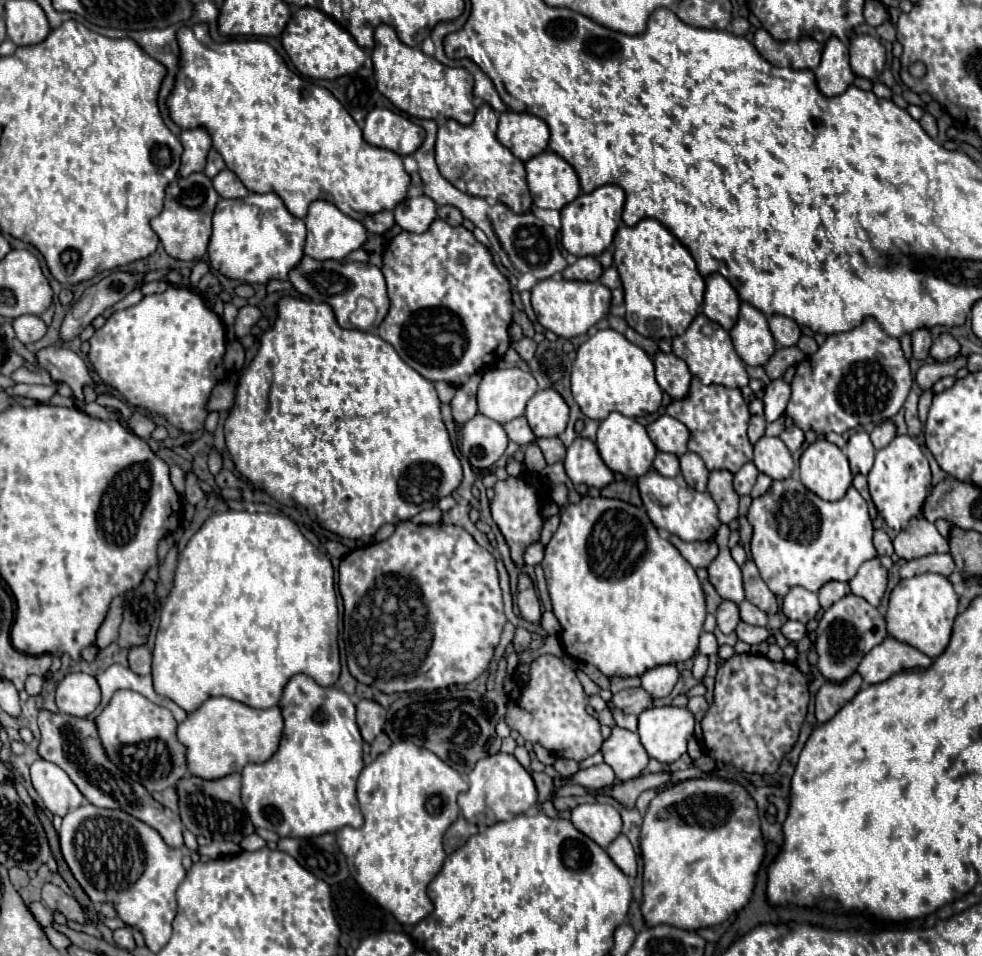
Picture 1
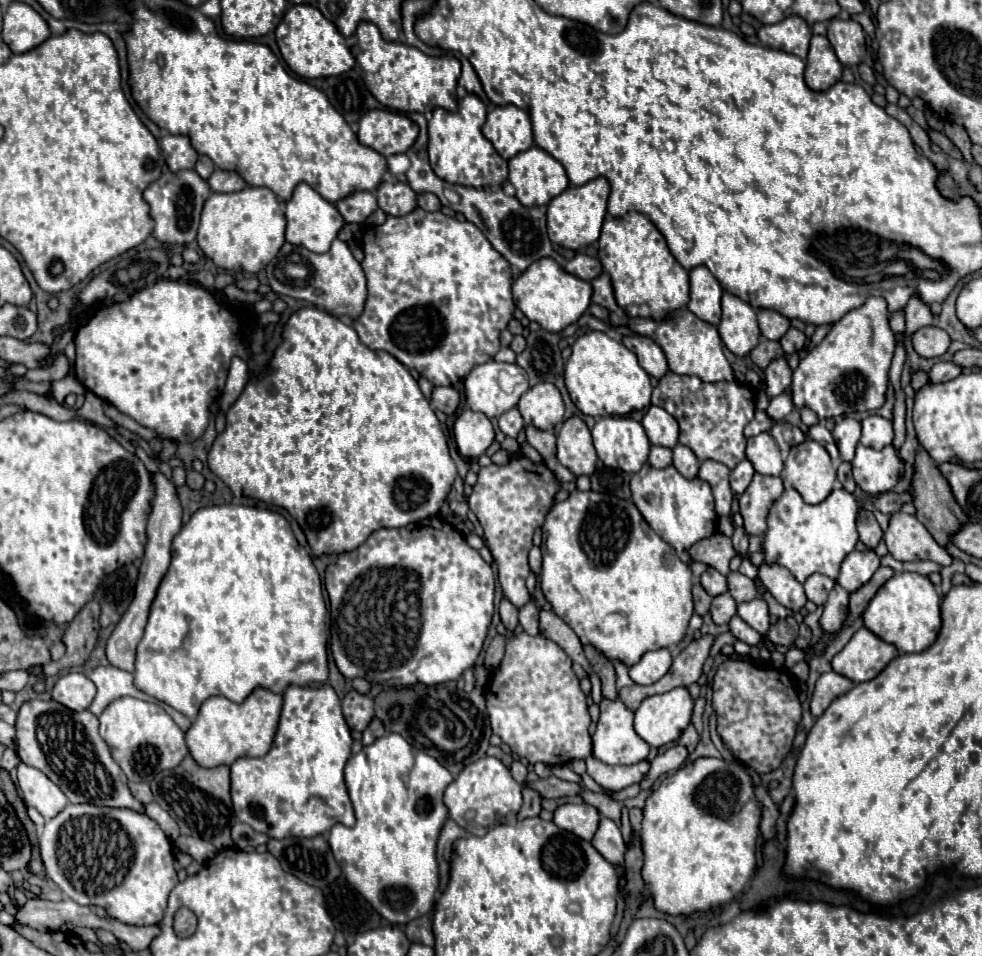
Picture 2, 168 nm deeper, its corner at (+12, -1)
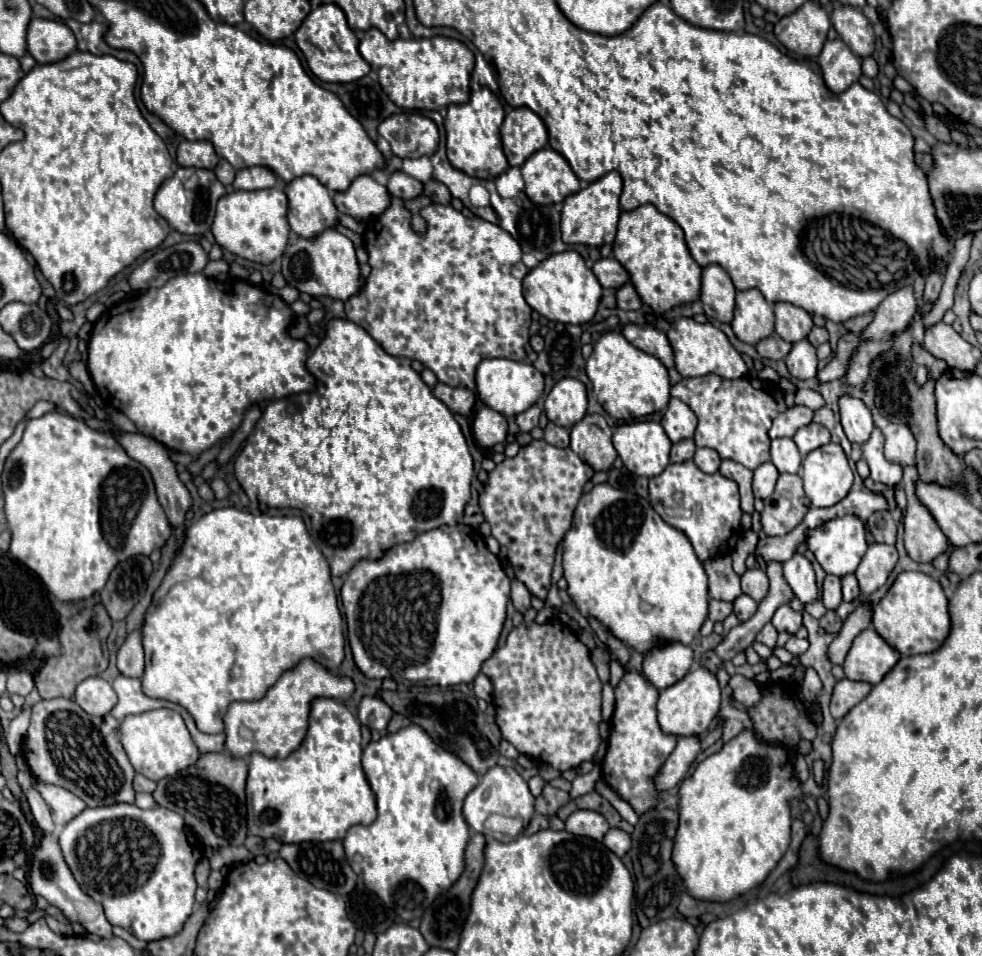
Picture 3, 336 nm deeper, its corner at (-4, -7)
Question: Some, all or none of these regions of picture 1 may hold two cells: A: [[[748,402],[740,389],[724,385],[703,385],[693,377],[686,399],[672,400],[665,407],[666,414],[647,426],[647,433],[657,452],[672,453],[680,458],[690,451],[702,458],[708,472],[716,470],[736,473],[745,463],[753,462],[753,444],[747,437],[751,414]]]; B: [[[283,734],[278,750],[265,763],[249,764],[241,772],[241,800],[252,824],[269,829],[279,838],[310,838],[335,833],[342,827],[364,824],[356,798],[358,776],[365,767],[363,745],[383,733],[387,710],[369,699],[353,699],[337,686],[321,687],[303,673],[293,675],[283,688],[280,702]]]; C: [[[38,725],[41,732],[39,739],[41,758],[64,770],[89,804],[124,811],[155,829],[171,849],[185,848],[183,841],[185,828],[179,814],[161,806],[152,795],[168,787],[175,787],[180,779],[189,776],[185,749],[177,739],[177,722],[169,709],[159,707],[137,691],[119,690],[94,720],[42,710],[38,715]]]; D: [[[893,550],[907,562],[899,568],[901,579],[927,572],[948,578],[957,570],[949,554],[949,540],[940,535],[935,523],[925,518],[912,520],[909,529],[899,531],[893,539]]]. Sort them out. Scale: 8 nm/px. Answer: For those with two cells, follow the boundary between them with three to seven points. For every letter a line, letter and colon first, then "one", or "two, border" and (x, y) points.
A: two, border (666, 414), (677, 418), (687, 428), (689, 433), (686, 443), (687, 450)
B: two, border (354, 699), (357, 729), (363, 741)
C: two, border (93, 720), (95, 732), (106, 757), (130, 778), (139, 782), (151, 794)
D: two, border (948, 553), (930, 553), (906, 561)

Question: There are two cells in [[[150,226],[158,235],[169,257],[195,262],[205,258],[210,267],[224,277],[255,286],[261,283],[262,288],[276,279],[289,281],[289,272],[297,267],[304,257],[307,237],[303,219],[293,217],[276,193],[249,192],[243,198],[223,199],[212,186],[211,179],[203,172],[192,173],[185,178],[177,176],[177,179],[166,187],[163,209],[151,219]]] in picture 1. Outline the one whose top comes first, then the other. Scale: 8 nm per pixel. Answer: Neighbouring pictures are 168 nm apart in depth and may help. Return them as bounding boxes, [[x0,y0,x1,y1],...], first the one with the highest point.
[[150,172,220,262],[206,193,307,288]]

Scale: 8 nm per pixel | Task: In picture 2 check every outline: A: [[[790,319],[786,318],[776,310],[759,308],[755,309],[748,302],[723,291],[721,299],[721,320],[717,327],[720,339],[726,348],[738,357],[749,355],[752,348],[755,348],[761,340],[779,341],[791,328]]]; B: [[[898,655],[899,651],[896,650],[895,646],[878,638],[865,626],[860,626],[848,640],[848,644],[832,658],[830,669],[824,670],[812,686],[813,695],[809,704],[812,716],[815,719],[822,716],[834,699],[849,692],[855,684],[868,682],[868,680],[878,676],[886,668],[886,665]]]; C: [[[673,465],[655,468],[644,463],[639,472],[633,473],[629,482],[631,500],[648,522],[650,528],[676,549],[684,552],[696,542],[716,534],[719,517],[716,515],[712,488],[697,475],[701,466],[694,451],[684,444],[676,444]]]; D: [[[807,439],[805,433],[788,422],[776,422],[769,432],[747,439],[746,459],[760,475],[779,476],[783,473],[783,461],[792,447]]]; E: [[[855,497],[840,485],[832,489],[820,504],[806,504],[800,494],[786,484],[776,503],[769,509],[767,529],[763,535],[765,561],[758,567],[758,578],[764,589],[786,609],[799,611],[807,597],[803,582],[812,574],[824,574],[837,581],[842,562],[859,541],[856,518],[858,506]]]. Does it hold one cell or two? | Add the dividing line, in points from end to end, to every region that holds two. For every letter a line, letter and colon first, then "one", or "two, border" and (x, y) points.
A: two, border (757, 309), (756, 319), (762, 339)
B: two, border (828, 669), (847, 677), (854, 684)
C: two, border (672, 465), (686, 477), (690, 478), (697, 475)
D: two, border (770, 431), (769, 433), (784, 459)
E: two, border (764, 561), (780, 563), (802, 583)

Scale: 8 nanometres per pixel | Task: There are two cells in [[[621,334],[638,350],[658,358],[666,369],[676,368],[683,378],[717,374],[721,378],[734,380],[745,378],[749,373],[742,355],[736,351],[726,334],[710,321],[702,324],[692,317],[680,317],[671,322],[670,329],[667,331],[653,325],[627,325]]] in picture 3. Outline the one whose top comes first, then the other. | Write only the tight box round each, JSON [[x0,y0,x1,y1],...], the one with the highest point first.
[[665,317,749,380],[621,325,675,369]]

